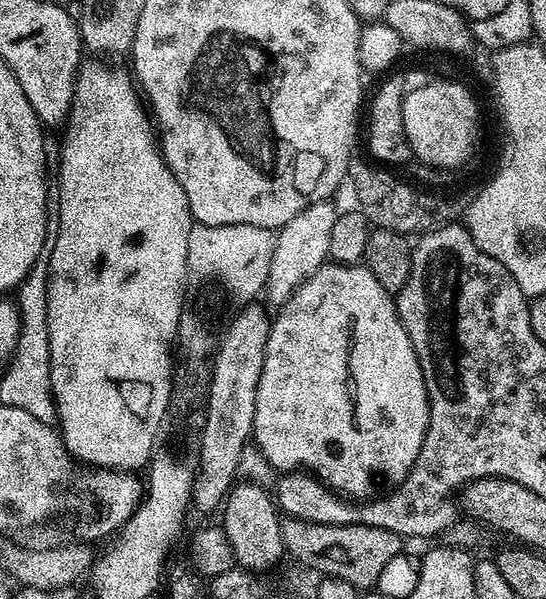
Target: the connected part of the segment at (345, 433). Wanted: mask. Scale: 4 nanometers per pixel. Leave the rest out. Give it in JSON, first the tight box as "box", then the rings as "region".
{"box":[252,263,430,499],"region":[[[325,263],[325,264],[324,264],[324,265],[322,265],[322,266],[320,266],[320,268],[319,268],[319,269],[318,269],[318,270],[317,270],[317,271],[316,271],[316,272],[315,272],[315,273],[314,273],[314,274],[313,274],[313,275],[312,275],[312,276],[311,276],[311,277],[310,277],[310,278],[308,278],[308,279],[307,279],[307,280],[306,280],[306,281],[305,281],[305,282],[303,282],[303,284],[302,284],[302,285],[301,285],[301,286],[299,286],[299,288],[298,288],[298,289],[297,289],[297,290],[295,290],[295,292],[294,292],[294,293],[293,293],[293,294],[291,294],[291,296],[290,296],[290,297],[289,297],[289,298],[288,298],[288,299],[287,299],[287,301],[286,301],[286,302],[284,302],[284,304],[282,304],[282,306],[280,306],[280,308],[279,308],[279,309],[278,309],[278,310],[277,310],[277,312],[275,312],[275,313],[274,313],[274,314],[273,314],[273,317],[272,317],[272,320],[271,320],[271,323],[270,323],[270,334],[269,334],[269,335],[268,335],[268,343],[267,343],[267,344],[266,344],[266,354],[265,354],[265,355],[264,355],[264,367],[263,367],[263,368],[262,368],[262,370],[261,370],[261,371],[260,371],[260,383],[259,383],[259,384],[258,384],[258,386],[257,386],[257,387],[256,387],[256,415],[255,415],[255,416],[254,416],[254,431],[253,431],[253,434],[252,434],[252,441],[253,441],[253,444],[255,444],[255,443],[256,443],[256,444],[258,444],[258,449],[259,449],[259,451],[260,451],[260,452],[262,452],[262,457],[263,457],[263,459],[264,459],[264,460],[266,460],[266,461],[267,461],[267,463],[268,463],[268,464],[270,464],[270,465],[271,465],[271,467],[272,467],[272,468],[274,468],[274,469],[278,469],[278,470],[277,470],[277,471],[305,471],[305,472],[307,472],[307,473],[309,473],[309,474],[311,474],[311,475],[313,475],[313,476],[315,476],[315,477],[317,477],[317,478],[318,478],[318,480],[319,480],[319,481],[321,481],[321,482],[322,482],[322,484],[323,484],[323,485],[325,485],[325,486],[326,486],[326,488],[328,488],[328,489],[330,489],[330,490],[333,490],[333,491],[334,491],[334,492],[335,492],[335,493],[337,493],[337,494],[339,494],[339,495],[341,495],[341,496],[342,496],[342,497],[343,497],[343,498],[346,498],[346,499],[370,499],[370,498],[373,498],[373,497],[374,497],[374,496],[375,496],[375,494],[377,494],[377,493],[374,493],[374,492],[376,492],[376,491],[377,491],[377,489],[378,489],[378,485],[382,485],[382,484],[386,484],[386,485],[390,485],[390,486],[386,486],[386,487],[397,487],[397,486],[399,486],[399,485],[401,485],[401,484],[402,484],[402,481],[403,481],[403,480],[404,480],[404,478],[405,478],[405,477],[407,477],[407,476],[408,476],[408,475],[409,475],[409,474],[410,474],[410,471],[411,471],[411,469],[413,469],[413,467],[414,467],[414,464],[415,464],[415,463],[416,463],[416,459],[417,459],[417,458],[418,458],[418,456],[419,456],[419,455],[420,455],[420,447],[421,447],[421,446],[422,446],[422,444],[423,444],[423,443],[424,443],[424,435],[425,435],[425,434],[426,434],[426,432],[427,432],[427,431],[428,431],[428,423],[429,423],[429,422],[430,422],[430,400],[429,400],[429,399],[428,399],[428,391],[427,391],[427,390],[426,390],[426,384],[425,384],[425,383],[424,383],[424,371],[423,371],[423,370],[422,370],[422,368],[421,368],[421,367],[420,367],[420,359],[416,359],[416,351],[415,351],[415,350],[414,350],[414,348],[413,348],[413,347],[412,347],[412,339],[408,339],[408,331],[404,331],[404,327],[403,327],[403,326],[402,326],[402,324],[401,324],[401,323],[400,323],[400,319],[399,319],[399,318],[398,318],[398,307],[397,307],[397,304],[396,304],[396,301],[395,301],[395,298],[394,298],[394,297],[393,297],[393,296],[392,296],[392,294],[391,294],[391,293],[389,293],[389,292],[388,292],[388,291],[387,291],[387,289],[385,289],[385,288],[384,288],[384,287],[380,287],[380,283],[376,283],[376,275],[372,275],[372,271],[371,271],[371,270],[370,270],[370,269],[368,269],[368,268],[366,268],[366,266],[365,266],[365,264],[362,264],[362,263],[359,263],[359,264],[356,264],[356,265],[339,265],[339,264],[337,264],[337,263]]]}

